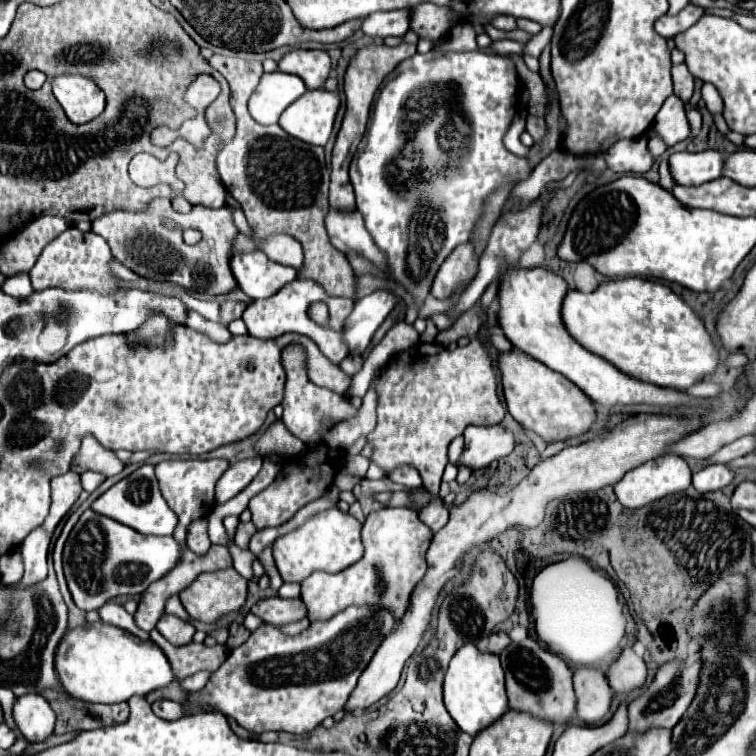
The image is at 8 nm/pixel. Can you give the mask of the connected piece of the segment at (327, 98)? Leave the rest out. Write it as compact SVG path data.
M309 90L299 98L299 102L293 102L285 112L283 118L279 118L279 126L291 134L293 138L299 138L313 146L325 146L335 114L339 110L339 94L329 90Z

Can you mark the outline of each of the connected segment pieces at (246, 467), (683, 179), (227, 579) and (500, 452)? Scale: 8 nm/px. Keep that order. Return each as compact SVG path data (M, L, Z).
M245 458L227 468L227 472L219 478L215 490L215 502L223 504L235 494L239 494L261 470L261 458Z
M705 150L697 154L677 152L669 156L669 170L675 184L699 186L719 178L723 170L723 162L725 162L725 154L717 150Z
M227 568L227 570L219 570L219 572L205 572L205 574L199 574L193 584L189 584L185 590L179 592L179 600L181 600L183 608L191 614L191 618L205 622L205 624L213 624L219 618L223 618L225 614L231 614L245 604L247 580L241 574L237 574L235 568Z
M501 424L497 426L469 426L465 430L465 448L457 466L467 466L471 472L487 468L491 462L511 454L515 448L513 434Z

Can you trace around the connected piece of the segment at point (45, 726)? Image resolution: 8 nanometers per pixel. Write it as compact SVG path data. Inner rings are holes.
M23 694L15 698L13 720L29 742L45 742L55 728L55 712L39 694Z

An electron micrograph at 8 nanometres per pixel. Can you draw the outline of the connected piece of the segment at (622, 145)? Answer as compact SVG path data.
M633 138L633 140L619 140L607 154L605 162L616 166L617 172L631 172L631 174L645 174L651 170L655 158L647 150L645 138Z

